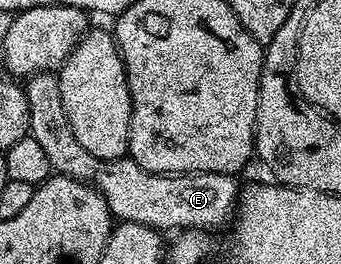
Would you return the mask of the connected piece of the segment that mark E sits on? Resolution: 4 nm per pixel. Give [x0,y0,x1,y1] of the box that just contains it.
[23,72,239,230]

